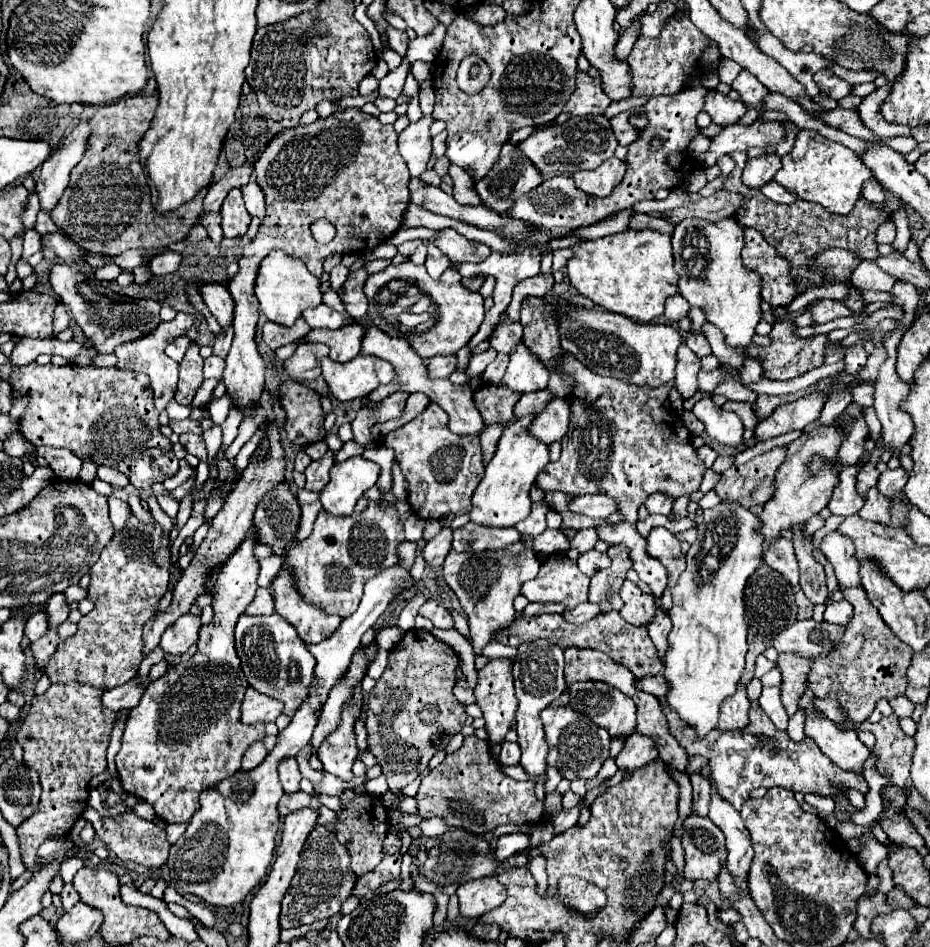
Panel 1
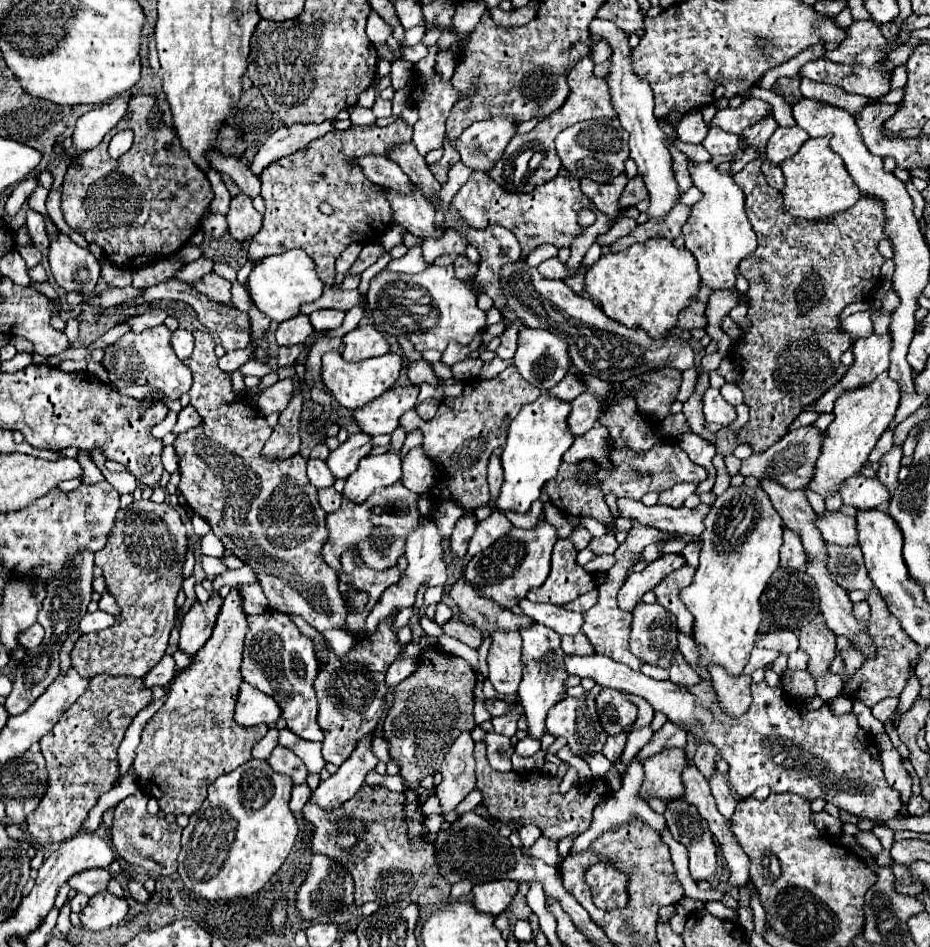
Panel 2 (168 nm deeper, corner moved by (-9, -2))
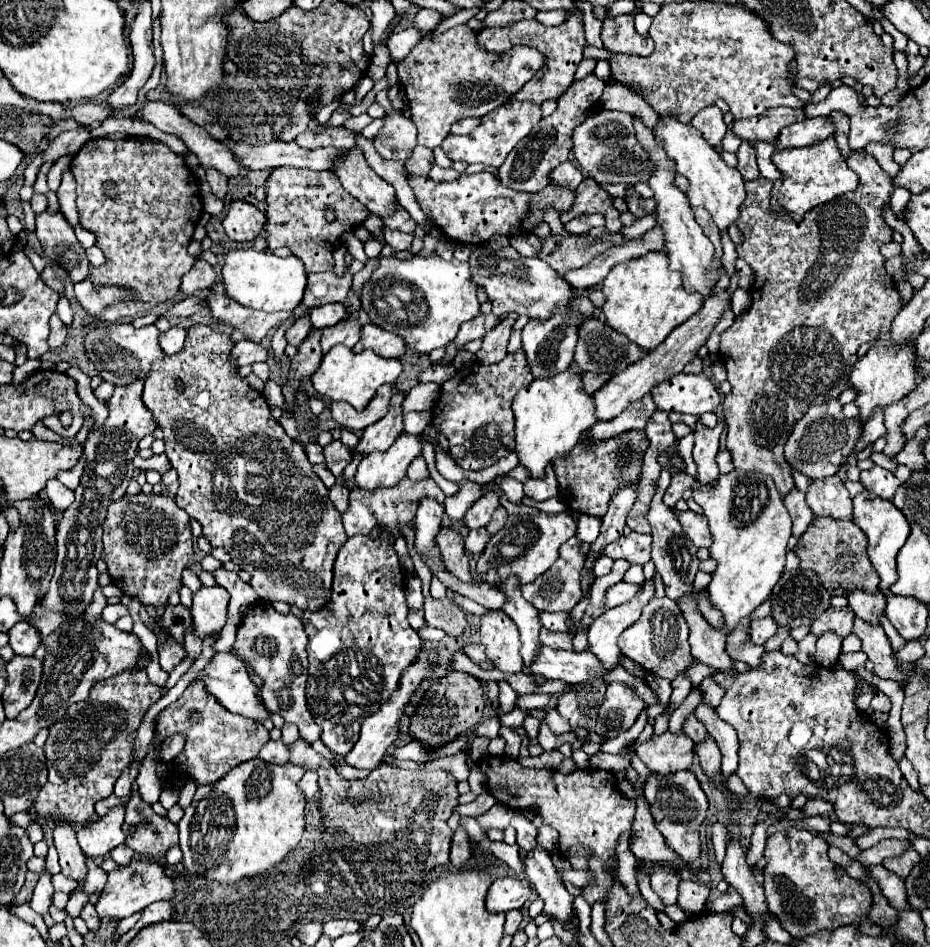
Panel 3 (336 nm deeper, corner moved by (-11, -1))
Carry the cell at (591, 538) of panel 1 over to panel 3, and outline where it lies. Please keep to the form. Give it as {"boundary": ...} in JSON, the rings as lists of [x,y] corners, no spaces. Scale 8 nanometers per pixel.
{"boundary":[[[629,533],[627,537],[621,537],[619,541],[609,543],[607,549],[603,549],[603,555],[645,565],[651,559],[651,537],[639,535],[639,533]]]}

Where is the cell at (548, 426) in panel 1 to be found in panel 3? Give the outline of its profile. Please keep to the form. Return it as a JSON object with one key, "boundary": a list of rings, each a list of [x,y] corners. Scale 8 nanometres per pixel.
{"boundary":[[[723,291],[715,297],[707,297],[703,307],[699,309],[699,313],[695,313],[695,317],[691,317],[683,325],[679,325],[679,329],[673,329],[671,337],[667,337],[667,341],[663,341],[663,345],[657,345],[657,349],[653,349],[645,359],[633,363],[623,373],[613,375],[611,381],[607,381],[607,385],[603,385],[603,389],[599,389],[599,393],[593,395],[597,421],[611,421],[611,417],[617,417],[619,413],[623,413],[623,409],[631,401],[637,401],[639,397],[647,395],[659,381],[667,381],[667,377],[673,377],[675,373],[681,373],[683,367],[697,355],[699,347],[707,341],[709,333],[717,325],[719,317],[727,309],[727,305],[729,305],[727,291]]]}

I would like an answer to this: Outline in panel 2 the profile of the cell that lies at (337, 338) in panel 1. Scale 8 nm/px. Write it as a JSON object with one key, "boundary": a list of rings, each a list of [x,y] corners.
{"boundary":[[[357,326],[353,332],[343,336],[343,342],[343,358],[349,362],[383,356],[389,352],[389,342],[381,336],[381,332],[375,326]]]}

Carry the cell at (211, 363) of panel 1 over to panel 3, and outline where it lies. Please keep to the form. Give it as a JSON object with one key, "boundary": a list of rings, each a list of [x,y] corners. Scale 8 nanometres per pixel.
{"boundary":[[[239,341],[235,343],[229,361],[235,367],[243,367],[243,365],[253,365],[257,361],[265,361],[267,359],[267,351],[263,349],[263,345],[259,343],[251,343],[251,341]]]}

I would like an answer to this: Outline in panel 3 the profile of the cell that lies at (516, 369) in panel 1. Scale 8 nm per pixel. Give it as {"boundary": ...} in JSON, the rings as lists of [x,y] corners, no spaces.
{"boundary":[[[575,291],[575,299],[571,301],[573,311],[563,315],[553,315],[549,321],[529,321],[523,327],[523,351],[527,355],[527,365],[535,379],[555,377],[563,373],[573,363],[573,349],[577,343],[577,327],[581,325],[581,315],[593,315],[593,303],[587,299],[587,293]]]}

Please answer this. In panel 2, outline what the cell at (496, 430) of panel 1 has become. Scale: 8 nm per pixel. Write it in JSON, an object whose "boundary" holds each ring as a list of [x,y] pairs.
{"boundary":[[[497,450],[497,454],[493,454],[491,462],[489,462],[489,490],[491,490],[491,500],[489,506],[491,510],[495,510],[495,500],[501,492],[501,484],[503,484],[503,468],[501,468],[501,450]]]}

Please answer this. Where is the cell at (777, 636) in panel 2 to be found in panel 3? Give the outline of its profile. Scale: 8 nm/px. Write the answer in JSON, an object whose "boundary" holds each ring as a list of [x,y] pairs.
{"boundary":[[[771,617],[751,621],[751,641],[755,645],[765,645],[775,635],[777,635],[777,625]]]}

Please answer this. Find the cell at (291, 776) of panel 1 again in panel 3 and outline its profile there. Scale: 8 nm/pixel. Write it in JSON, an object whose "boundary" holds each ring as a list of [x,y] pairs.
{"boundary":[[[279,739],[279,741],[267,741],[259,753],[259,757],[267,763],[275,763],[275,765],[285,765],[289,763],[289,753],[287,753],[287,745]]]}

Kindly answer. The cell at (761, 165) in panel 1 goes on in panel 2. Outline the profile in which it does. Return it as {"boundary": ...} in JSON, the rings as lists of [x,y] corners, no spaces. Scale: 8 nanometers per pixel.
{"boundary":[[[779,126],[773,132],[765,154],[773,164],[781,164],[785,158],[797,154],[807,138],[809,138],[809,134],[805,130],[801,130],[799,126],[791,126],[791,128],[781,128]]]}

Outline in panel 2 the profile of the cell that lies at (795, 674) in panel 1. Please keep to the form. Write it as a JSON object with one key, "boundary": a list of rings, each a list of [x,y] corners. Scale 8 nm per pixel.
{"boundary":[[[817,614],[813,622],[799,630],[799,648],[809,654],[807,672],[813,678],[821,677],[835,658],[835,640],[837,636],[827,628],[825,618],[821,614]]]}

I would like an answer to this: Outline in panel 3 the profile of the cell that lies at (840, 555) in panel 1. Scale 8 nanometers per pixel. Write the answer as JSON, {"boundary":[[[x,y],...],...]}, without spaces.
{"boundary":[[[837,475],[811,481],[811,487],[807,491],[807,505],[817,517],[849,521],[853,513],[853,503],[849,499],[849,493]]]}

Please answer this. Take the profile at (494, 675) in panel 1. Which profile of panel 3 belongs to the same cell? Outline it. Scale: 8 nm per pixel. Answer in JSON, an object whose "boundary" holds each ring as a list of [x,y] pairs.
{"boundary":[[[489,611],[481,617],[481,643],[491,663],[503,673],[519,673],[523,659],[519,657],[519,629],[503,611]]]}

